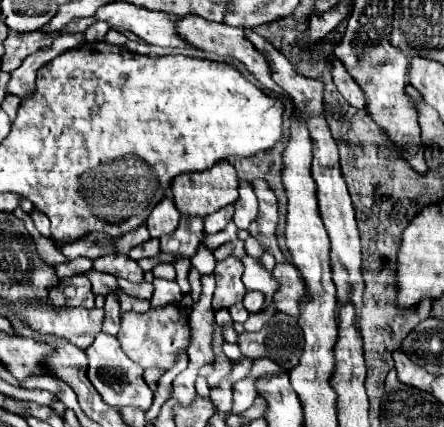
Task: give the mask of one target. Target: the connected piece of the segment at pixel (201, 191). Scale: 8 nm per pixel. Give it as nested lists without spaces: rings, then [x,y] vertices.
[[[222,160],[208,170],[194,172],[194,174],[180,174],[172,182],[172,200],[174,200],[180,214],[200,216],[200,218],[204,218],[204,216],[208,216],[208,214],[212,214],[212,212],[216,212],[228,204],[234,204],[238,200],[236,170],[232,168],[230,162]]]

